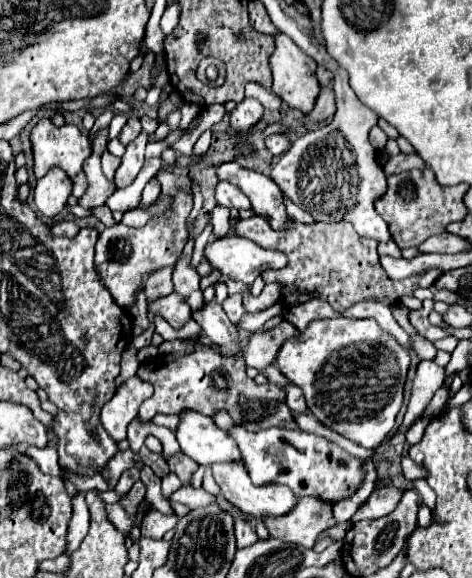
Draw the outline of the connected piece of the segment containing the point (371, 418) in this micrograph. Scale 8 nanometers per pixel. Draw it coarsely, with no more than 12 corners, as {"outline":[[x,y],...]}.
{"outline":[[374,318],[316,320],[278,370],[316,420],[378,448],[410,352]]}

